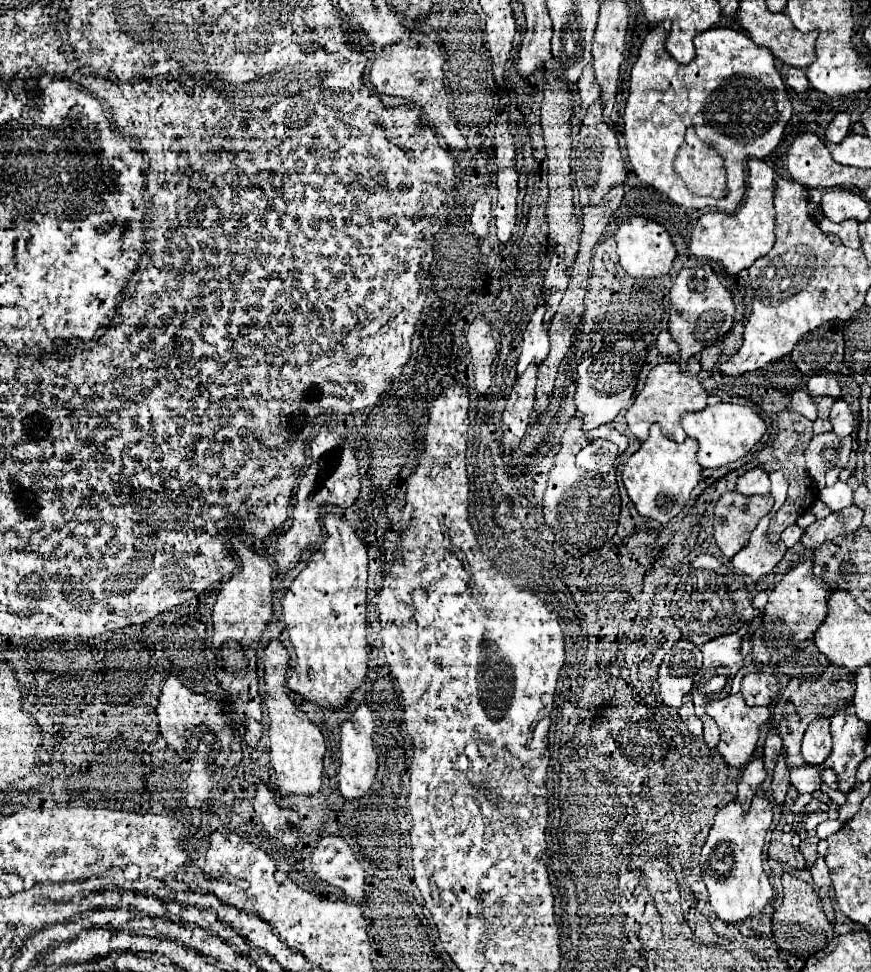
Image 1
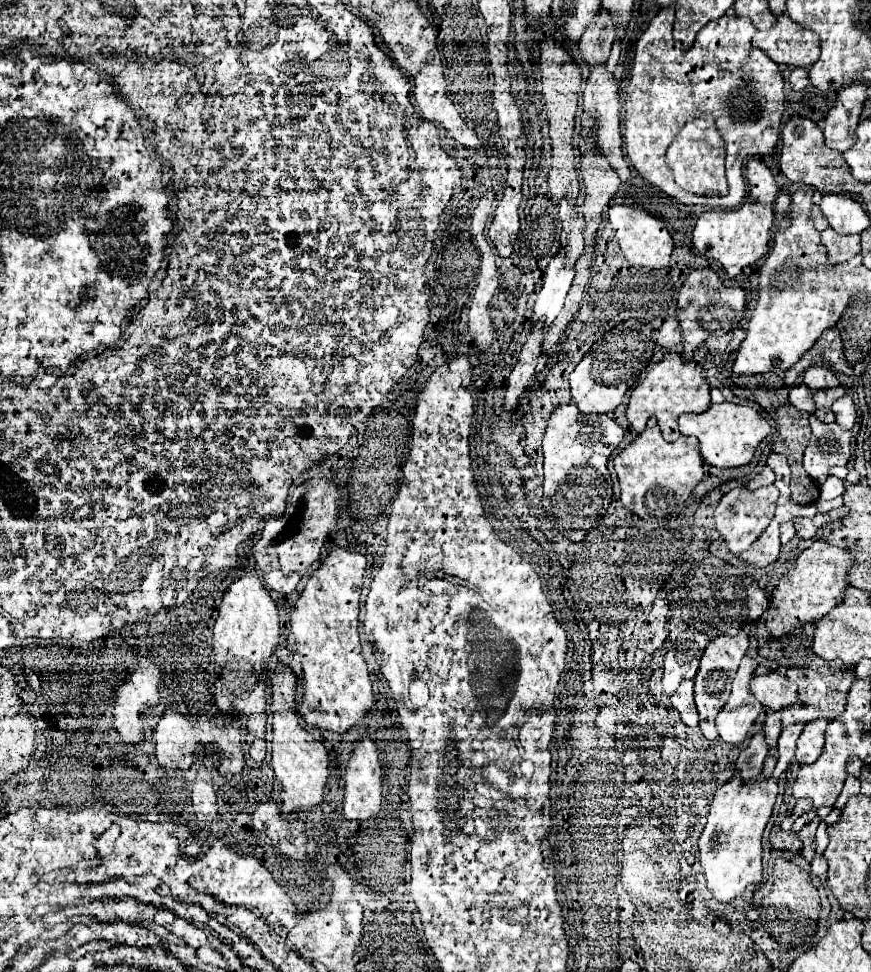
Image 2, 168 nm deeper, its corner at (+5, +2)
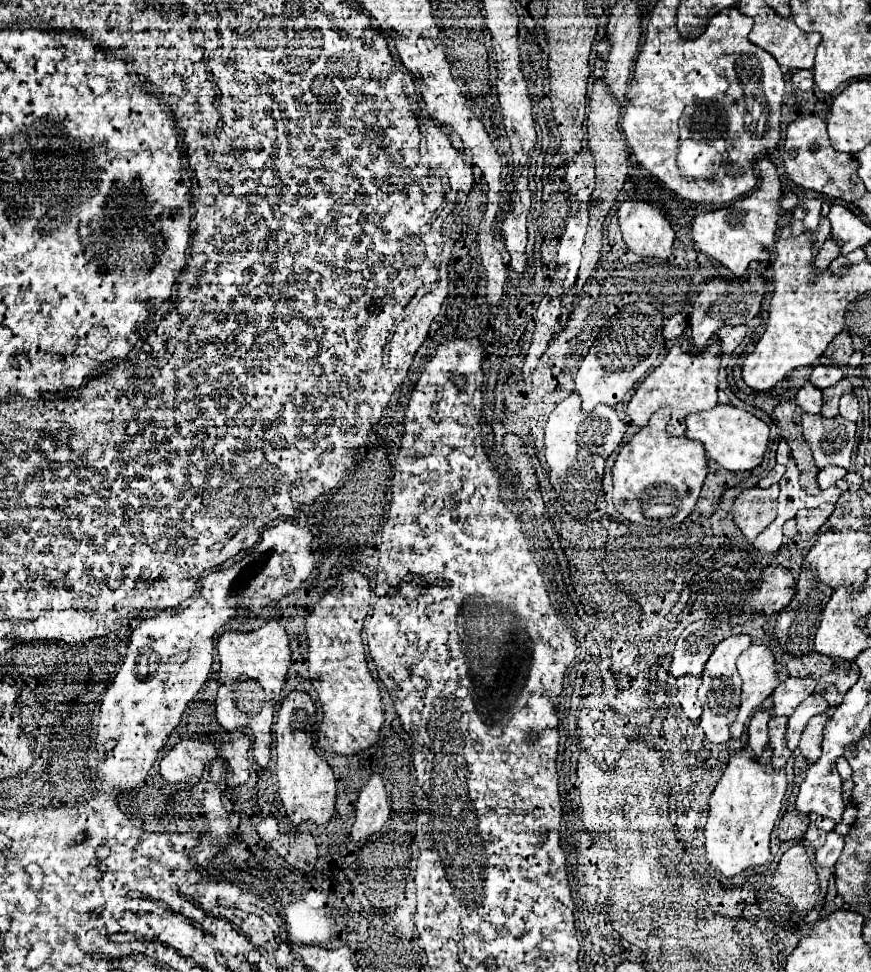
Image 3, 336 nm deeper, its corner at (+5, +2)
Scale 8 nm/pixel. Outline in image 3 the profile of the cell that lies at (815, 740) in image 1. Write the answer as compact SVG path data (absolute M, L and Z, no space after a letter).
M822 713L822 715L814 715L804 733L802 733L802 739L800 739L800 753L808 759L808 763L814 763L818 757L820 757L820 745L822 745L822 731L824 731L824 725L828 721L828 715Z

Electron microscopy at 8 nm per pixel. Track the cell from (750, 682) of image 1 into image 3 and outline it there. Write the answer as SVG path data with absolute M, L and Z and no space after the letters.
M788 677L786 681L782 681L774 691L772 691L772 715L786 715L790 717L794 713L794 709L808 697L812 695L816 689L816 681L808 679L808 677Z

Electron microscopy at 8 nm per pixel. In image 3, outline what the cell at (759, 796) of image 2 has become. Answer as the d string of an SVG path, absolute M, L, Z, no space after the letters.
M766 746L762 757L756 761L748 747L742 749L732 757L728 771L724 771L710 797L704 847L710 865L726 879L732 879L734 875L750 867L760 867L770 857L770 833L778 819L782 797L786 793L786 773L784 769L774 771L770 767L772 755L772 749Z

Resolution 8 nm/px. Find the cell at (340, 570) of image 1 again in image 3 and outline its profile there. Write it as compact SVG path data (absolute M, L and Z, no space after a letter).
M342 571L342 575L336 579L336 585L324 593L324 597L318 601L318 605L306 615L306 635L308 635L308 671L310 671L310 681L314 689L318 691L318 701L322 707L322 721L316 731L316 741L322 749L330 749L342 755L354 755L360 753L362 749L370 747L372 743L378 741L380 725L384 723L384 709L380 701L380 691L376 681L372 679L366 657L364 657L364 647L362 647L362 621L368 613L370 607L370 585L368 579L358 573L358 571Z

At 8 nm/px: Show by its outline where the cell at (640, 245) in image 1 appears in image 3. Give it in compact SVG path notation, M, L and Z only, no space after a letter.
M624 201L616 209L622 237L628 249L642 257L670 257L674 229L658 207L644 201Z

